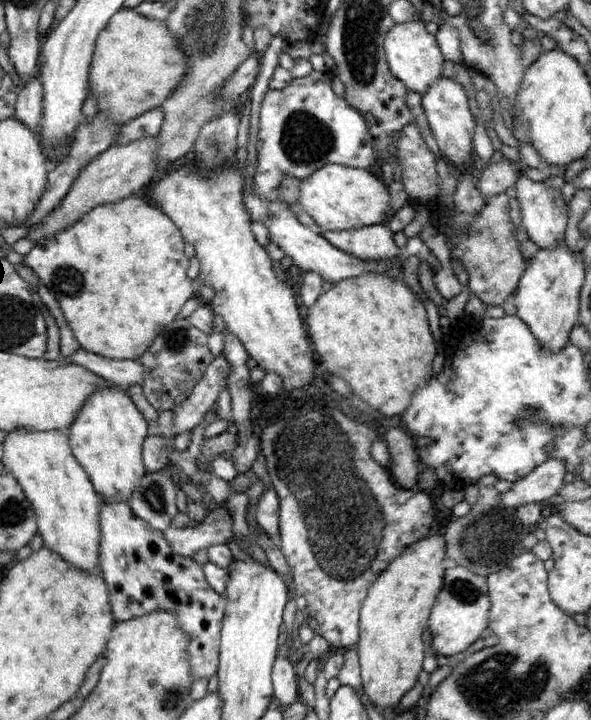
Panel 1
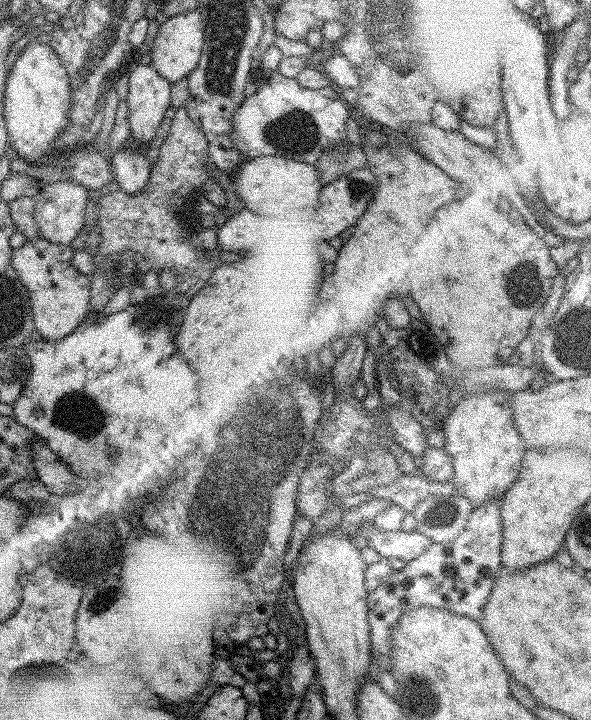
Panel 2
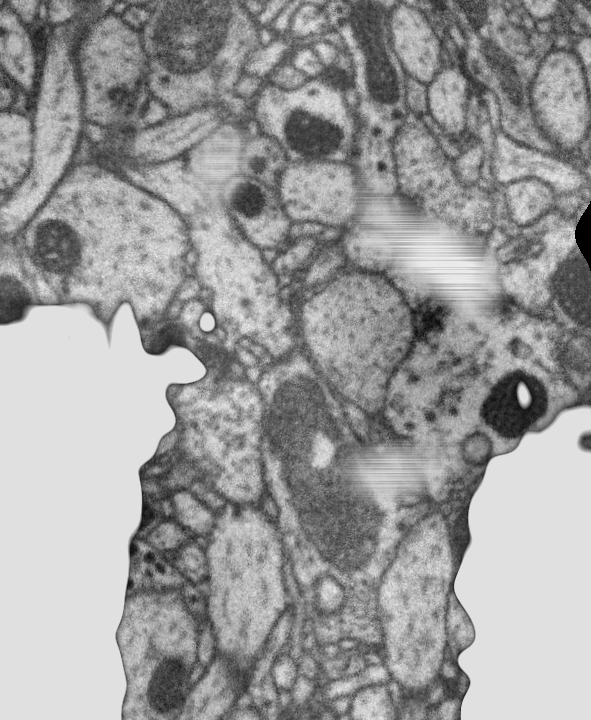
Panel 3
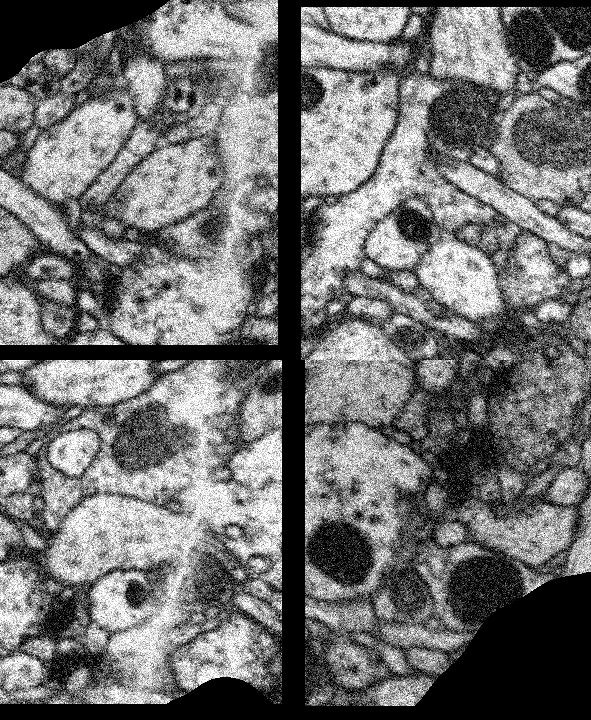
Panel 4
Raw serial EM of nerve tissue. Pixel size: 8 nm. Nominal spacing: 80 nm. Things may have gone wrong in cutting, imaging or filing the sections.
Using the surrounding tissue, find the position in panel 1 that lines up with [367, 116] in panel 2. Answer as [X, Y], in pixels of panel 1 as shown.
[234, 115]

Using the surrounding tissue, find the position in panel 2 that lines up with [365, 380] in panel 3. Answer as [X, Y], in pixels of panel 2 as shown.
[225, 372]

